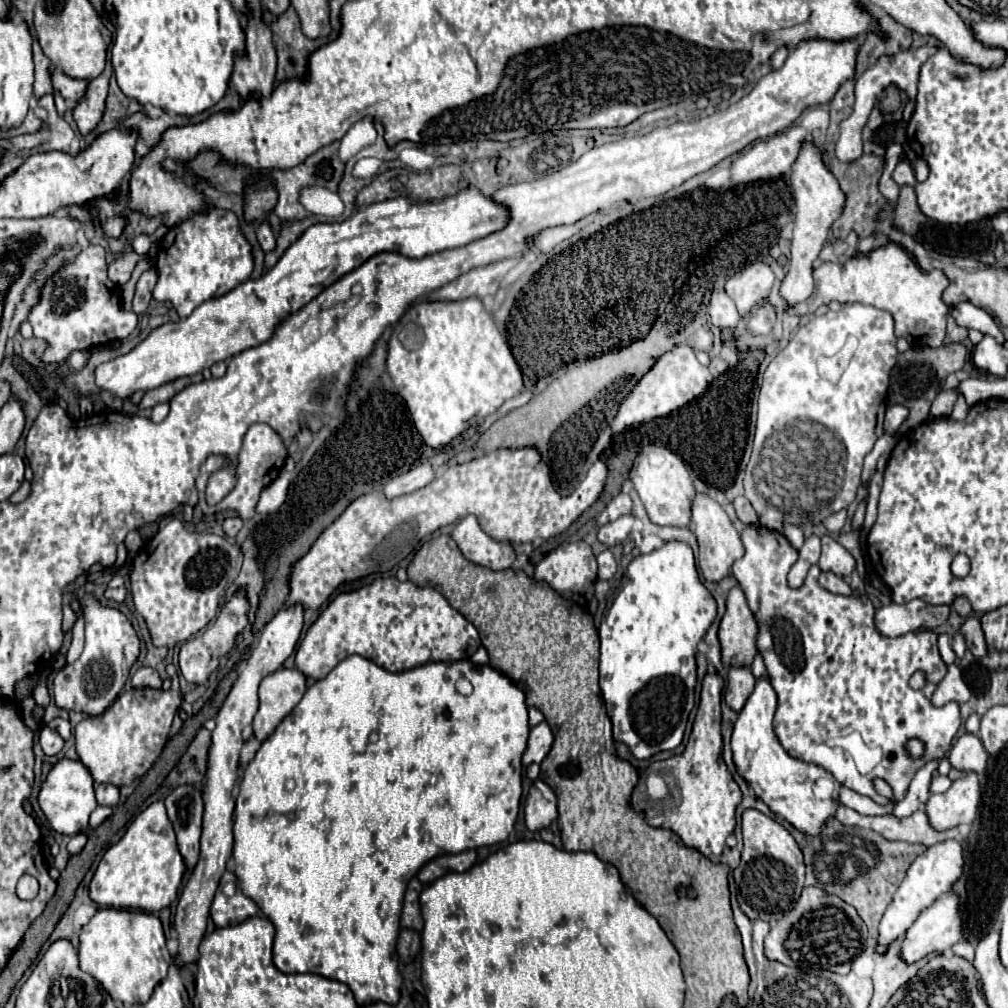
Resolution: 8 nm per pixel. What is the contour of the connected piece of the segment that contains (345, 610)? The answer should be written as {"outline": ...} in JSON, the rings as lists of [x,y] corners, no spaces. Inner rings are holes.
{"outline":[[[387,577],[387,579],[377,579],[371,585],[361,587],[357,591],[337,595],[301,639],[295,653],[295,667],[305,677],[323,679],[345,657],[361,655],[385,671],[401,673],[425,663],[435,663],[435,661],[447,663],[447,661],[469,659],[479,647],[481,641],[477,629],[459,611],[455,611],[439,591],[431,587],[417,587],[411,581],[401,583],[393,577]]]}

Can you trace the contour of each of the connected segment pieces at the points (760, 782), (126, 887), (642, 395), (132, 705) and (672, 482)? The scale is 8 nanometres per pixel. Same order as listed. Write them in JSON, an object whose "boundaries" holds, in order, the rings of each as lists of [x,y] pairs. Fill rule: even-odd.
{"boundaries":[[[[759,677],[755,681],[753,693],[739,711],[739,717],[733,727],[733,737],[731,737],[733,761],[737,765],[737,771],[751,783],[755,793],[761,795],[761,799],[769,805],[769,809],[775,815],[781,815],[785,821],[789,821],[793,827],[797,827],[807,835],[819,835],[827,817],[831,817],[839,807],[841,785],[823,767],[799,761],[783,749],[773,731],[775,709],[777,709],[777,693],[767,677]],[[819,779],[827,779],[833,785],[831,795],[825,799],[819,799],[815,795],[815,785]]],[[[155,801],[129,825],[121,841],[107,849],[91,881],[89,895],[103,909],[113,907],[157,913],[177,899],[183,873],[183,857],[179,855],[175,831],[165,813],[165,805],[163,801]]],[[[679,345],[679,347],[671,349],[669,353],[665,353],[653,365],[653,369],[635,385],[631,395],[623,401],[615,421],[611,425],[613,433],[621,433],[629,425],[653,421],[657,417],[665,417],[671,411],[681,409],[683,405],[687,405],[689,401],[693,401],[695,397],[699,397],[705,391],[705,387],[709,383],[707,379],[709,379],[709,369],[697,361],[697,357],[695,357],[691,347]]],[[[179,683],[169,691],[163,689],[129,689],[97,717],[85,717],[75,727],[75,747],[79,761],[89,769],[95,783],[111,783],[115,787],[131,785],[143,777],[161,755],[173,717],[181,705]]],[[[661,445],[643,447],[633,463],[629,479],[643,501],[647,515],[657,525],[687,525],[691,523],[691,497],[695,495],[695,487],[691,481],[691,471],[683,463],[679,455]]]]}

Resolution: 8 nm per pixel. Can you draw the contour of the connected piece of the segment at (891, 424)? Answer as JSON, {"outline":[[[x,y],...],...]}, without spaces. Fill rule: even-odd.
{"outline":[[[891,405],[884,417],[884,431],[897,435],[897,429],[907,419],[907,409],[903,405]]]}

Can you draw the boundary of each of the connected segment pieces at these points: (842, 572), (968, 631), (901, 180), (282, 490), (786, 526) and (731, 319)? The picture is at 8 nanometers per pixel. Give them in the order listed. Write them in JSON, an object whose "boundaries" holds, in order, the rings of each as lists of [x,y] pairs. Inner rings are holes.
{"boundaries":[[[[825,535],[821,539],[823,543],[823,551],[821,551],[821,559],[819,559],[819,569],[821,571],[831,571],[839,577],[847,577],[853,573],[855,569],[855,557],[843,549],[835,539],[831,539],[829,535]]],[[[967,617],[965,623],[961,625],[961,633],[967,639],[967,647],[975,657],[985,657],[989,653],[983,629],[981,629],[981,621],[977,617]]],[[[899,161],[891,177],[895,179],[895,183],[897,183],[899,187],[903,187],[903,185],[911,185],[911,187],[913,187],[913,185],[917,183],[915,173],[913,173],[913,169],[911,169],[911,163],[909,163],[909,161]]],[[[281,471],[279,477],[271,485],[267,485],[267,489],[263,489],[259,505],[257,505],[257,513],[279,511],[283,503],[287,501],[289,485],[291,485],[291,475],[287,471]]],[[[783,523],[783,533],[785,537],[789,539],[789,543],[799,549],[803,545],[803,531],[797,527],[797,525],[791,525],[791,523]]],[[[717,289],[711,295],[709,321],[711,325],[717,325],[717,327],[731,327],[739,323],[739,313],[735,309],[735,303],[723,293],[723,289]]]]}

